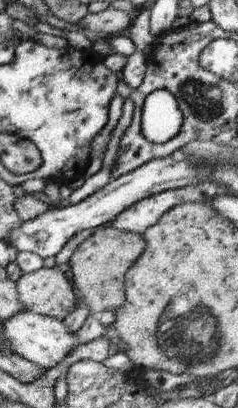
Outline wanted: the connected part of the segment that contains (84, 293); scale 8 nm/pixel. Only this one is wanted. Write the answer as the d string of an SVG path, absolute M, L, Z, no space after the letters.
M113 225L100 226L83 243L79 244L68 261L73 282L81 303L90 309L90 315L99 319L105 310L114 311L126 301L126 273L146 250L142 235L133 231L120 231Z

